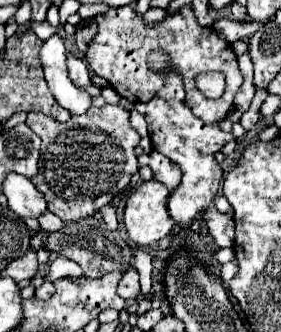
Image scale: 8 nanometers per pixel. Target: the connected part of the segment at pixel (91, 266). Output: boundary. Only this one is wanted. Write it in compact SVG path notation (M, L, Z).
M92 215L76 221L76 223L64 223L64 227L60 231L48 233L46 237L46 251L56 253L56 255L64 255L72 261L76 261L84 275L94 279L94 277L102 277L102 273L110 273L114 269L120 269L122 273L126 269L130 269L130 247L124 243L124 239L120 237L118 231L108 231L104 227L102 221L96 221Z

